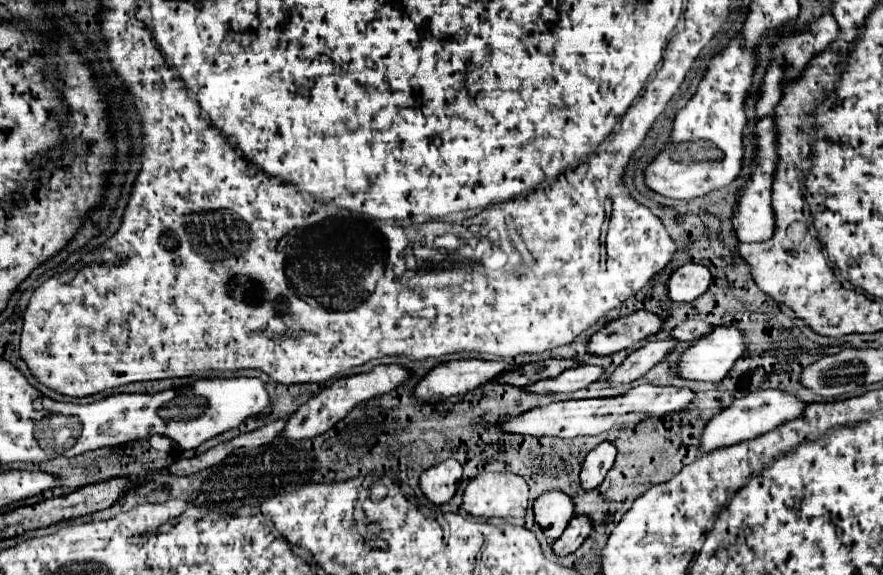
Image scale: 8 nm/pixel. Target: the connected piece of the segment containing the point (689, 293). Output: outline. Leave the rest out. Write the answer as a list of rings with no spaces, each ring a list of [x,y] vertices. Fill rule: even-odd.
[[[687,263],[675,269],[667,281],[667,295],[675,303],[687,303],[701,297],[711,283],[711,273],[705,265]]]

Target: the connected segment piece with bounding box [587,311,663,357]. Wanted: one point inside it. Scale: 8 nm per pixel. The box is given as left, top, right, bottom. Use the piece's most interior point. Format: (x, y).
(621, 333)

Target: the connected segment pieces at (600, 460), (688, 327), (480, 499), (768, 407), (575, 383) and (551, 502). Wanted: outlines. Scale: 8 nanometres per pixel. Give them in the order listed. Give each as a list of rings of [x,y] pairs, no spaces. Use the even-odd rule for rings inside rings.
[[[601,443],[599,447],[595,447],[583,461],[583,469],[581,469],[581,487],[585,491],[591,491],[591,489],[597,489],[607,471],[613,467],[613,461],[615,461],[615,455],[617,455],[617,449],[613,443]]]
[[[689,319],[689,321],[679,323],[677,327],[673,327],[673,329],[671,329],[671,337],[677,339],[677,341],[695,341],[695,339],[699,339],[701,335],[709,333],[711,329],[713,329],[713,327],[707,325],[707,323],[701,321],[701,319]]]
[[[479,473],[463,493],[463,507],[473,517],[525,517],[527,483],[513,473]]]
[[[777,389],[751,391],[745,397],[735,399],[729,407],[719,411],[713,419],[709,419],[709,423],[705,425],[703,435],[701,435],[701,451],[711,453],[715,449],[737,445],[745,439],[759,437],[759,435],[783,425],[785,421],[791,421],[791,419],[799,417],[803,413],[803,409],[805,409],[805,403],[801,403],[797,397],[793,397],[785,391],[777,391]]]
[[[579,365],[575,369],[567,369],[565,373],[553,379],[541,379],[535,385],[527,385],[525,391],[529,393],[571,393],[583,389],[601,377],[603,369],[593,365]]]
[[[549,491],[535,499],[533,511],[545,537],[557,539],[573,517],[573,501],[561,491]]]

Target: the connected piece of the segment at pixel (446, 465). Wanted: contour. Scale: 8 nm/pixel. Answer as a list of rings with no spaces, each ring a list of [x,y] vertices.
[[[447,459],[447,461],[423,471],[421,479],[419,479],[419,487],[431,503],[443,505],[455,495],[461,475],[463,475],[463,469],[461,469],[459,461]]]

